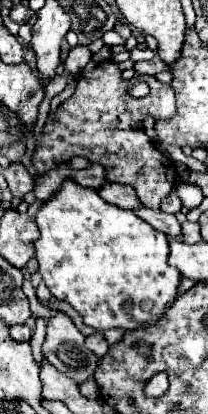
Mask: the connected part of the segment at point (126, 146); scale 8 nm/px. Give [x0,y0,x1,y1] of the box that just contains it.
[33,62,177,210]

